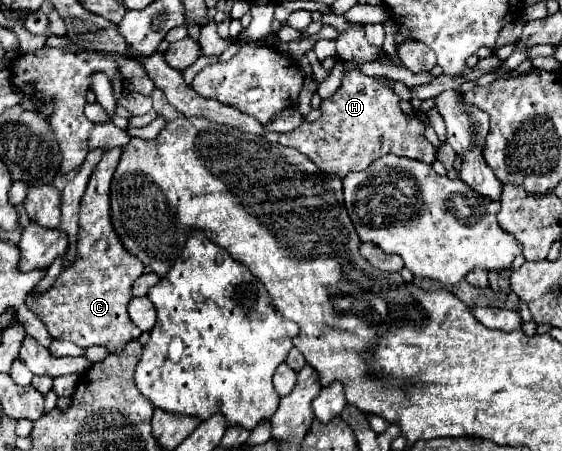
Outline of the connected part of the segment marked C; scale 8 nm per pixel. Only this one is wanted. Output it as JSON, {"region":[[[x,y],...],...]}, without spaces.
{"region":[[[112,148],[106,150],[100,164],[96,166],[96,170],[92,172],[86,192],[82,196],[80,202],[80,230],[78,230],[78,254],[76,254],[76,262],[72,268],[66,268],[60,272],[56,284],[44,292],[42,296],[28,296],[28,306],[32,312],[38,314],[38,318],[42,318],[42,322],[46,324],[48,332],[52,338],[56,340],[70,340],[82,348],[88,346],[104,346],[110,354],[118,354],[122,352],[122,348],[126,346],[126,342],[138,340],[140,338],[140,330],[138,326],[134,326],[128,318],[128,302],[132,298],[130,288],[134,284],[134,280],[138,276],[142,276],[144,266],[142,262],[138,262],[138,258],[132,258],[132,254],[126,254],[120,238],[114,234],[114,228],[110,226],[110,180],[112,174],[118,166],[122,148]]]}

